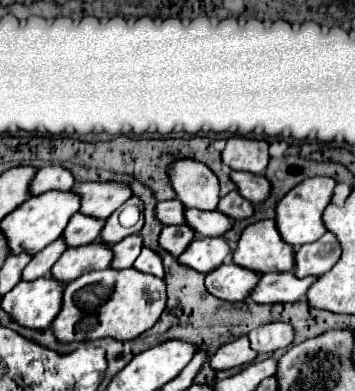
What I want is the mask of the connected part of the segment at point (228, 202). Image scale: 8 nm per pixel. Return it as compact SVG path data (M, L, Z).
M236 190L234 192L230 192L228 196L224 196L222 200L220 200L220 204L218 204L218 210L222 212L222 214L226 214L228 218L232 218L232 220L244 220L244 218L250 218L252 216L252 204L246 200L246 198L242 198Z

